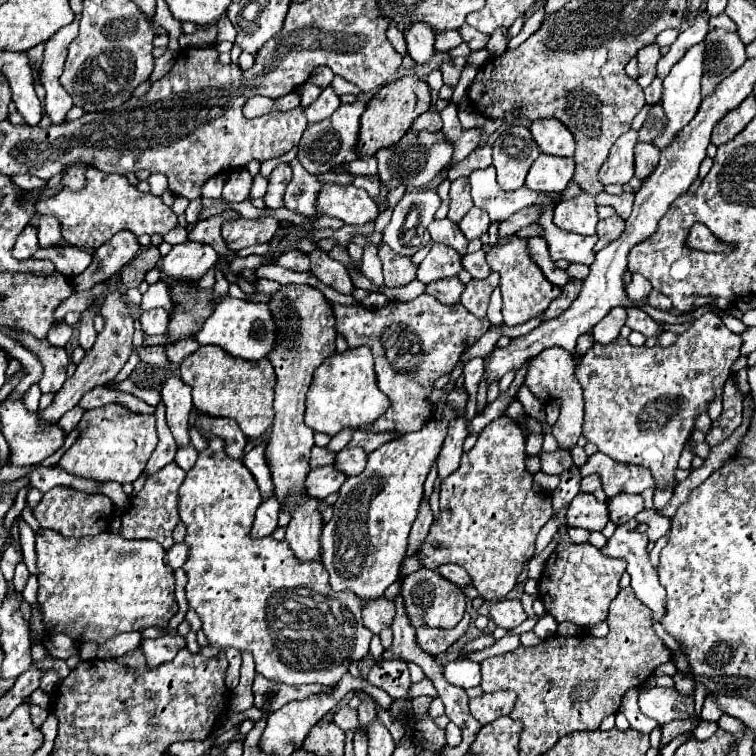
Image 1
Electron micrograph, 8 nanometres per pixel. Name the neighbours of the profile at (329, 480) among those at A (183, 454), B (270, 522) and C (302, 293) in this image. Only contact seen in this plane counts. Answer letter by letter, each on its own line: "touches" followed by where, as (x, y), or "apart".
A: apart
B: apart
C: touches (305, 488)

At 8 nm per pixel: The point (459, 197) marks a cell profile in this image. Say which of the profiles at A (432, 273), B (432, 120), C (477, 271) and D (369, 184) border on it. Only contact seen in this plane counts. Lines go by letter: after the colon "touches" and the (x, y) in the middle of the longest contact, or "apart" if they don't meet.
A: apart
B: apart
C: apart
D: apart

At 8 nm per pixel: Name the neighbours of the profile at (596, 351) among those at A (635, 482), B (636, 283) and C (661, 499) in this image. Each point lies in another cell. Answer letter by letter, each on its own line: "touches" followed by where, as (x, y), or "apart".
A: touches (626, 463)
B: apart
C: touches (664, 488)

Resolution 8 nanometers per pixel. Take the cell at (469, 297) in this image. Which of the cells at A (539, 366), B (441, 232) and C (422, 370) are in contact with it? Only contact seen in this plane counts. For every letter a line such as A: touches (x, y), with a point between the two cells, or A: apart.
A: apart
B: apart
C: touches (471, 312)

